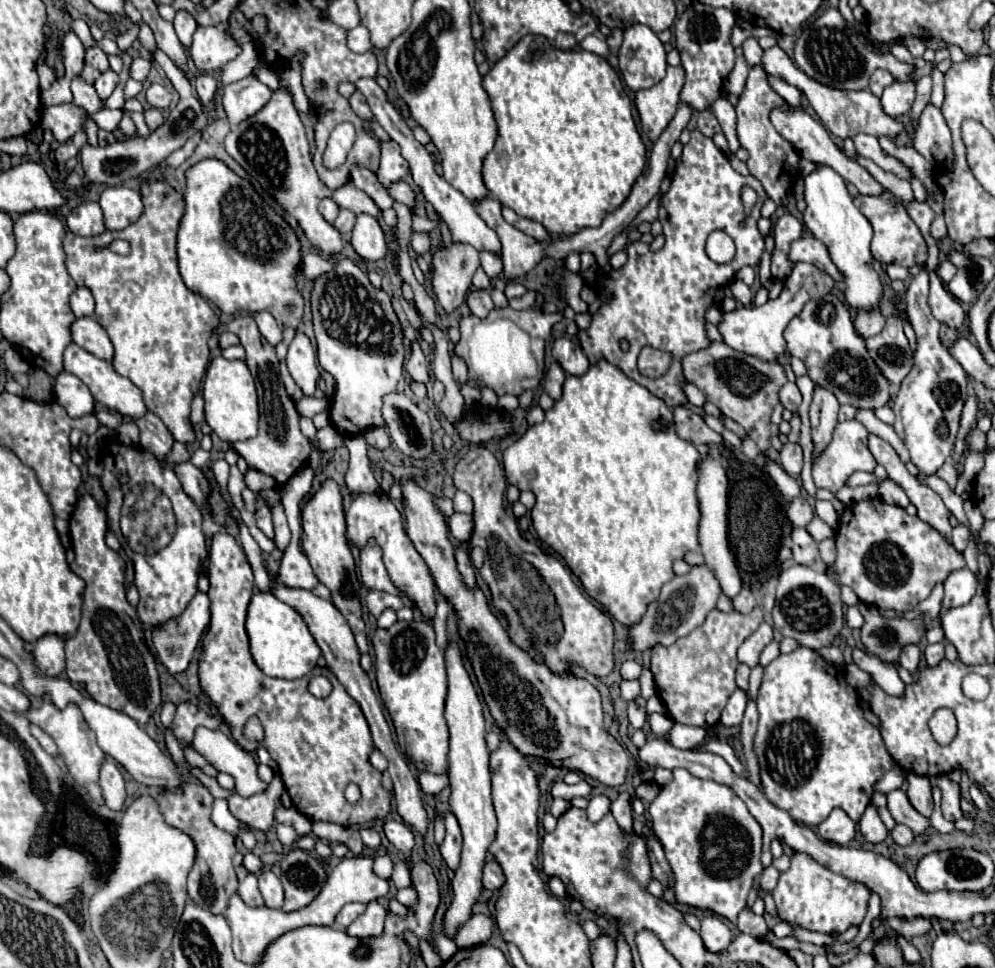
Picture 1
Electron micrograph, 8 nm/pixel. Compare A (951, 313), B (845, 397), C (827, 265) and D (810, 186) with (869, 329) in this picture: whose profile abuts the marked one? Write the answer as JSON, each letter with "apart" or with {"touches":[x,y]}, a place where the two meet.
{"A":"apart","B":{"touches":[856,330]},"C":"apart","D":{"touches":[866,309]}}

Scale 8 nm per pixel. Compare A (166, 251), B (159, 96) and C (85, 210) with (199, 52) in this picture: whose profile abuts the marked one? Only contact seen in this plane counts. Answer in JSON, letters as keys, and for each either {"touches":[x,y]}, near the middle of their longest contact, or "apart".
{"A":"apart","B":"apart","C":"apart"}

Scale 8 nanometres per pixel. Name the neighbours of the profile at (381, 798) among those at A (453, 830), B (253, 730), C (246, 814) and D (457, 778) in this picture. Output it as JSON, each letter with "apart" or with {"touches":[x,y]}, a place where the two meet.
{"A":"apart","B":{"touches":[261,725]},"C":{"touches":[281,781]},"D":"apart"}

